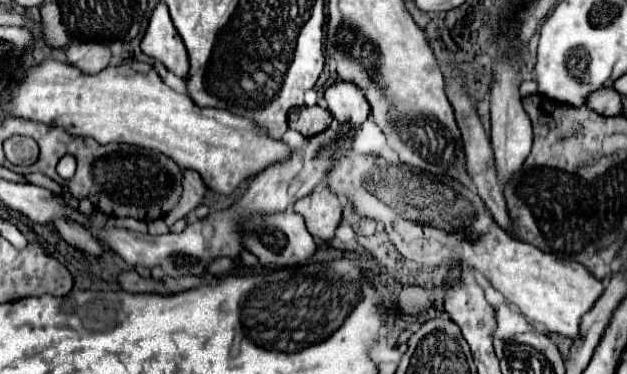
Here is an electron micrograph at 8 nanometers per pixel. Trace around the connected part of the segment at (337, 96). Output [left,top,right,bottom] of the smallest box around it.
[324,83,370,127]

